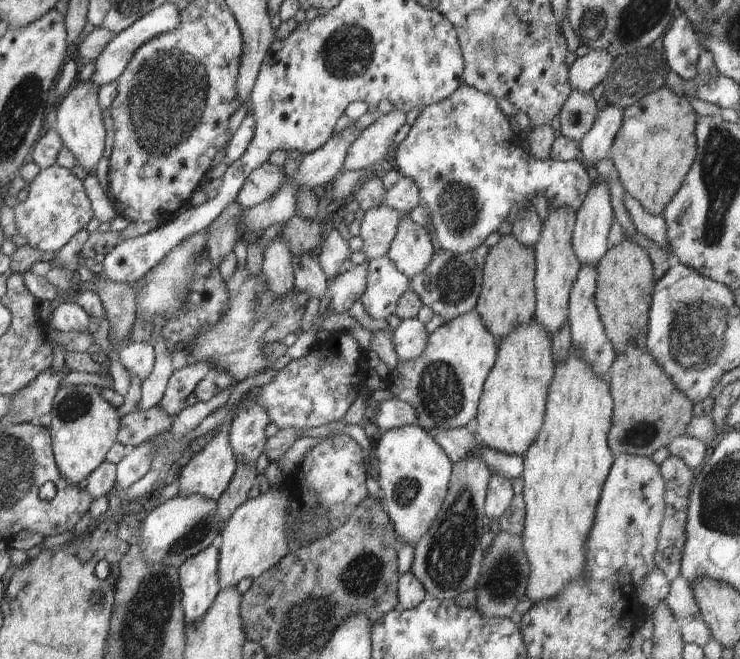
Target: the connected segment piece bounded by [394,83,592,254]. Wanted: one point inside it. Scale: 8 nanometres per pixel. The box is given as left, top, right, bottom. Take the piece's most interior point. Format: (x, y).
(461, 153)

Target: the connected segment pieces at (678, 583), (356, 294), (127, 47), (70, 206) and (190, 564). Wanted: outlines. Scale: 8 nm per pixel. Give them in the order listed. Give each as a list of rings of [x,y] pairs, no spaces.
[[[678,575],[678,578],[672,582],[664,602],[679,623],[686,620],[703,620],[696,600],[694,600],[693,588],[682,575]]]
[[[368,261],[362,264],[354,264],[349,270],[336,276],[336,279],[327,287],[330,294],[330,306],[334,314],[342,314],[352,308],[352,304],[359,300],[368,286],[366,275],[368,274]]]
[[[171,2],[160,5],[158,8],[145,14],[142,18],[139,18],[132,26],[129,26],[126,30],[115,35],[114,38],[111,38],[110,42],[104,47],[104,52],[94,61],[96,68],[91,78],[92,84],[100,88],[101,86],[106,86],[106,84],[117,82],[117,78],[121,76],[122,72],[130,64],[135,50],[138,50],[142,44],[146,44],[148,40],[152,40],[158,34],[172,32],[178,26],[180,26],[180,10],[178,10],[176,4]]]
[[[58,164],[40,170],[29,183],[26,200],[18,201],[13,210],[19,234],[26,238],[31,246],[47,252],[60,250],[80,228],[86,228],[93,217],[92,205],[83,181]]]
[[[217,543],[186,559],[178,567],[182,608],[187,624],[202,618],[220,592]]]

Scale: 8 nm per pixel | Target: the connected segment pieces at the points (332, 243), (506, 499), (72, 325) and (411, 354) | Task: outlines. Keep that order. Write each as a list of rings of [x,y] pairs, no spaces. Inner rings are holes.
[[[334,228],[329,231],[328,236],[322,243],[318,254],[318,262],[320,262],[320,266],[322,266],[327,278],[334,278],[351,254],[352,251],[348,241],[342,238],[338,230]]]
[[[491,474],[485,498],[485,515],[488,522],[498,520],[512,504],[512,498],[514,498],[512,480],[498,474]]]
[[[60,303],[52,312],[47,327],[51,330],[66,332],[87,332],[90,324],[89,314],[76,303]]]
[[[417,318],[402,319],[392,332],[392,344],[400,361],[416,360],[428,346],[426,326]]]

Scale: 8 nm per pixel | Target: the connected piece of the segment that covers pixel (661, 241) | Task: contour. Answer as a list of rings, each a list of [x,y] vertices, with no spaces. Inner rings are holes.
[[[625,194],[623,200],[625,209],[639,234],[644,234],[652,242],[656,242],[664,251],[668,251],[668,240],[666,240],[666,223],[662,216],[652,216],[644,210],[643,206],[635,199]]]

